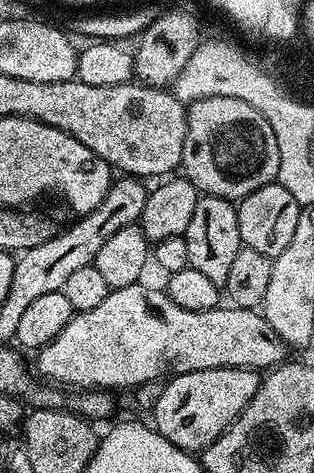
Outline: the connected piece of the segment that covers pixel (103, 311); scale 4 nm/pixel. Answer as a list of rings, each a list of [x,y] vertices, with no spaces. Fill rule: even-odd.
[[[144,283],[112,289],[99,307],[73,312],[70,323],[35,354],[34,369],[45,382],[65,390],[132,391],[142,383],[171,379],[178,373],[203,369],[267,371],[285,360],[284,340],[263,312],[224,308],[186,311],[171,301],[163,288],[147,289]]]

